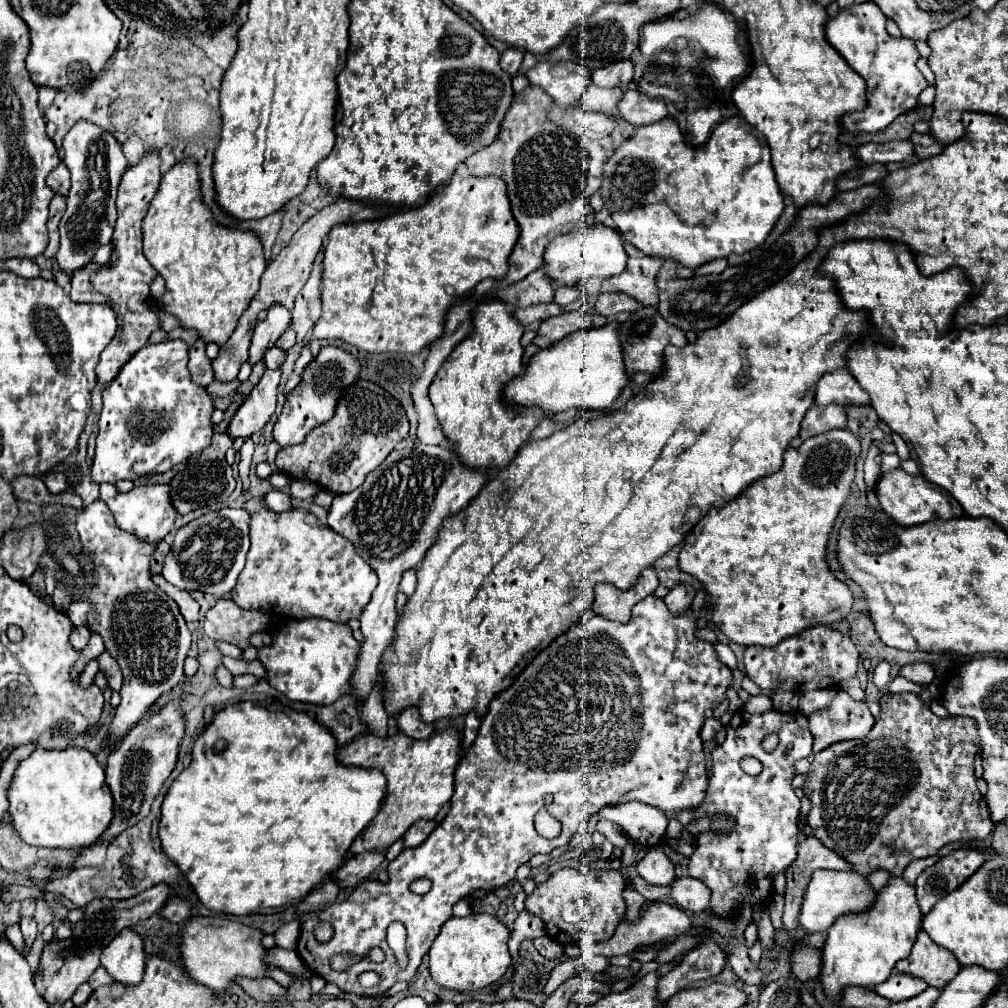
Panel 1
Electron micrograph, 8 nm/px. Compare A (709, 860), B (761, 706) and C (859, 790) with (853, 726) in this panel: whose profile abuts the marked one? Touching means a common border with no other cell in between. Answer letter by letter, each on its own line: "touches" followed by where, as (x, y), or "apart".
A: touches (811, 733)
B: apart
C: touches (848, 739)

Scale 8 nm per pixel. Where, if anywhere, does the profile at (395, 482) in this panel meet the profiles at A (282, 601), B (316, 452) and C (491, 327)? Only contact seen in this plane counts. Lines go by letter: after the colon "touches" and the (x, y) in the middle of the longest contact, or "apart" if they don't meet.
A: touches (363, 559)
B: touches (370, 471)
C: touches (466, 463)

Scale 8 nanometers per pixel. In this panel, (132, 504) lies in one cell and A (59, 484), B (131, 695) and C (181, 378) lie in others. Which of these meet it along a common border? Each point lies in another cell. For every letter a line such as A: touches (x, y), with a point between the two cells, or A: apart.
A: apart
B: touches (121, 528)
C: touches (108, 482)

